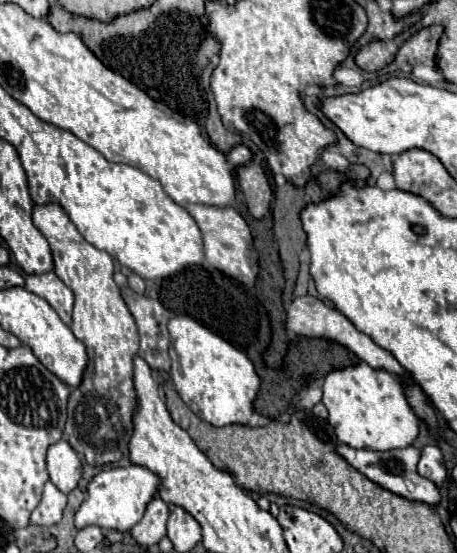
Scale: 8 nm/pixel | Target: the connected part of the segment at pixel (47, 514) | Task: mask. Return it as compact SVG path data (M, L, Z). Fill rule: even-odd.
M48 481L44 485L42 501L34 509L30 523L34 523L34 525L56 525L62 519L64 507L66 507L66 495L60 489L56 489L54 483Z

